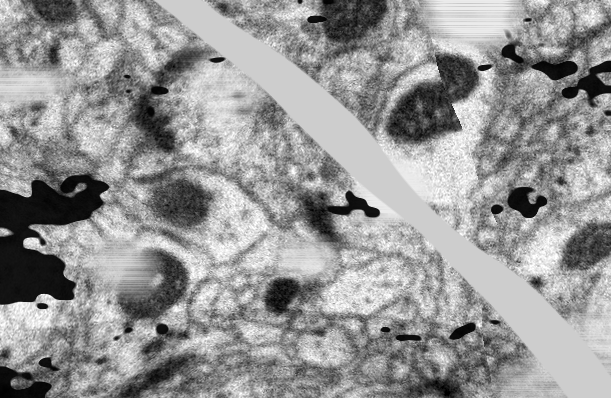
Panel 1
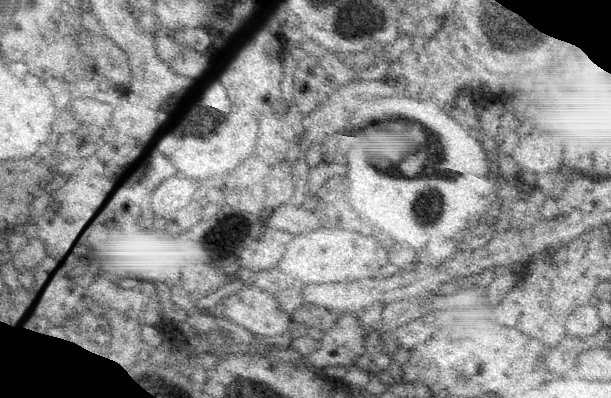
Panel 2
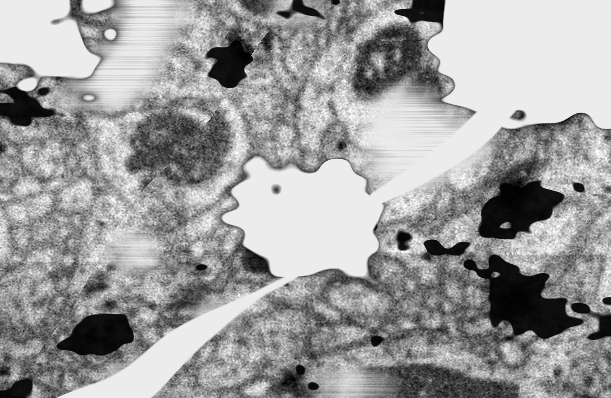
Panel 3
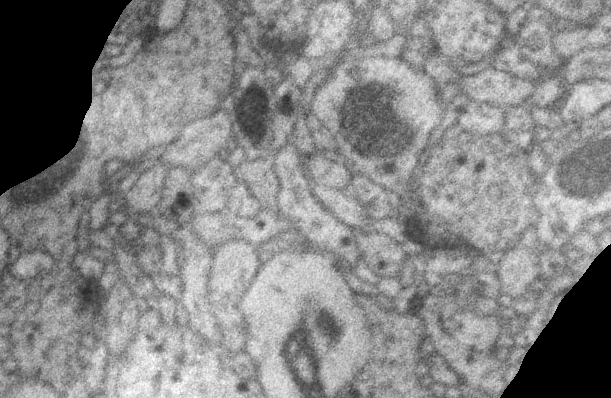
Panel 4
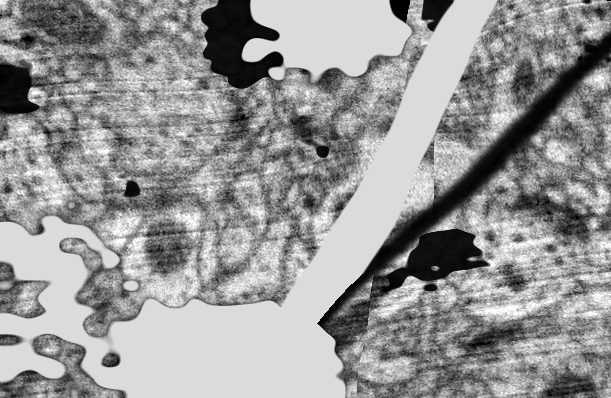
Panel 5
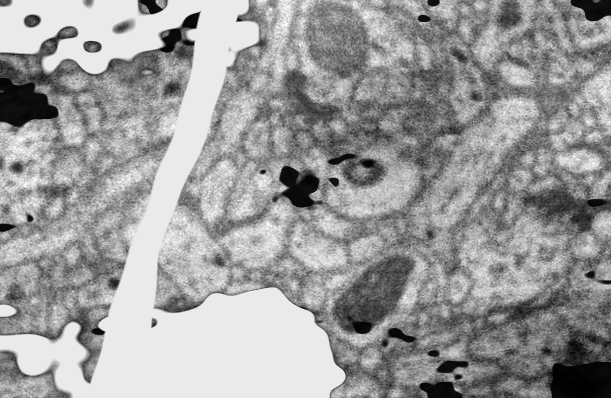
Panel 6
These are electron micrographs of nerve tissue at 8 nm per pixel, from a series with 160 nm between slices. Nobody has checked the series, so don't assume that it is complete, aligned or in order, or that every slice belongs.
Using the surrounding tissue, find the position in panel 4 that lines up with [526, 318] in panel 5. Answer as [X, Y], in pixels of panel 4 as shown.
[97, 342]

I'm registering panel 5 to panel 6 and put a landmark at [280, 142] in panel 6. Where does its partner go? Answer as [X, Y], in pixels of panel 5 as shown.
[267, 190]

